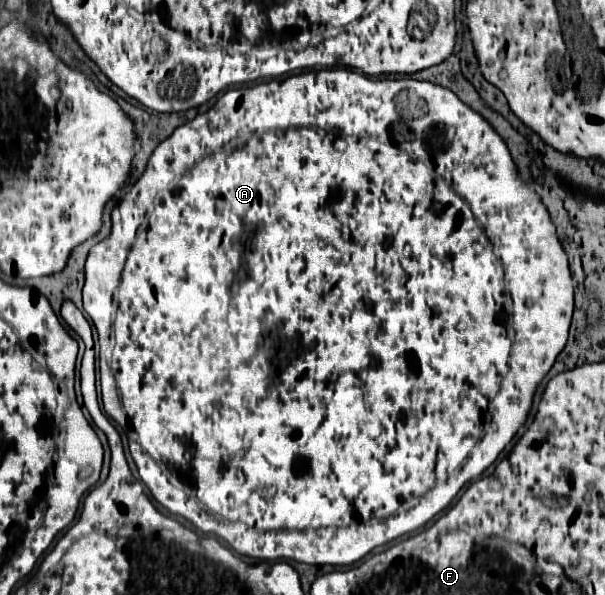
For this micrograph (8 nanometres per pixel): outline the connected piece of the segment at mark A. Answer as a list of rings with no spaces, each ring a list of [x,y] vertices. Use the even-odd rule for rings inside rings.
[[[337,68],[337,70],[311,70],[311,72],[301,72],[301,74],[293,74],[293,76],[287,76],[287,78],[279,78],[279,80],[269,80],[269,82],[259,82],[259,84],[253,84],[253,86],[245,86],[245,88],[237,88],[237,90],[227,90],[227,92],[225,92],[225,94],[223,94],[223,96],[221,96],[221,98],[219,98],[219,100],[217,100],[217,102],[215,102],[215,104],[213,104],[213,106],[211,106],[211,108],[209,108],[209,110],[207,110],[207,112],[203,112],[203,114],[199,114],[199,116],[197,116],[197,118],[193,118],[193,120],[191,120],[191,122],[187,122],[187,124],[183,124],[183,126],[179,126],[179,128],[177,128],[177,130],[175,130],[175,132],[173,132],[173,134],[171,134],[171,136],[169,136],[169,138],[167,138],[167,140],[163,140],[163,142],[161,142],[161,144],[159,144],[159,146],[157,146],[157,148],[155,148],[155,152],[153,152],[153,154],[151,154],[151,158],[149,158],[149,164],[147,164],[147,168],[145,168],[145,172],[143,172],[143,176],[141,176],[141,178],[139,178],[139,180],[137,180],[137,182],[135,182],[135,184],[133,184],[133,188],[131,188],[131,190],[129,190],[129,192],[127,192],[127,194],[125,194],[125,196],[123,196],[123,198],[121,198],[121,200],[119,200],[119,204],[117,204],[117,206],[115,206],[115,208],[113,208],[113,212],[111,212],[111,218],[113,218],[113,230],[111,230],[111,234],[109,234],[109,236],[107,236],[107,238],[105,238],[105,240],[101,240],[101,242],[99,242],[99,244],[97,244],[97,246],[93,246],[93,248],[91,248],[91,252],[89,252],[89,256],[87,256],[87,264],[85,264],[85,286],[83,286],[83,308],[85,308],[85,312],[87,312],[87,314],[89,314],[89,318],[91,318],[91,320],[93,320],[93,324],[95,324],[95,328],[97,328],[97,332],[99,332],[99,344],[101,344],[101,398],[103,398],[103,408],[105,408],[105,412],[107,412],[107,414],[109,414],[109,416],[111,416],[111,418],[113,418],[113,420],[115,420],[115,422],[117,422],[117,424],[119,424],[119,426],[121,426],[121,428],[125,428],[125,430],[127,430],[127,434],[129,434],[129,450],[131,450],[131,456],[133,456],[133,460],[135,460],[135,464],[137,464],[137,470],[139,470],[139,476],[141,476],[141,480],[143,480],[143,482],[145,482],[145,486],[147,486],[147,488],[149,488],[149,490],[151,490],[151,494],[153,494],[153,498],[155,498],[155,500],[157,500],[157,502],[159,502],[159,504],[161,504],[161,506],[165,506],[165,508],[167,508],[167,510],[169,510],[169,512],[171,512],[171,514],[177,514],[177,516],[183,516],[183,518],[187,518],[187,520],[189,520],[189,522],[193,522],[193,524],[194,524],[194,527],[195,527],[195,528],[196,528],[196,527],[197,527],[197,529],[198,529],[198,530],[199,530],[199,531],[201,531],[201,532],[205,532],[205,534],[213,534],[213,536],[217,536],[217,538],[221,538],[221,541],[223,541],[223,542],[224,542],[224,543],[225,543],[225,544],[226,544],[226,545],[227,545],[227,546],[228,546],[228,547],[229,547],[229,548],[230,548],[230,549],[231,549],[231,550],[232,550],[232,551],[233,551],[233,552],[234,552],[234,553],[236,553],[236,554],[238,554],[238,555],[239,555],[239,556],[251,556],[251,558],[261,558],[261,560],[279,560],[279,558],[289,558],[289,560],[295,560],[295,562],[305,562],[305,564],[331,564],[331,566],[349,566],[349,564],[353,564],[353,562],[357,562],[357,560],[361,560],[361,558],[363,558],[363,556],[365,556],[365,554],[369,554],[369,552],[371,552],[371,550],[373,550],[373,548],[377,548],[377,546],[383,546],[383,544],[387,544],[387,542],[393,542],[393,540],[395,540],[395,538],[401,538],[401,536],[405,536],[405,534],[411,534],[411,532],[415,532],[415,530],[419,530],[419,528],[423,528],[423,526],[425,526],[425,524],[427,524],[427,522],[429,522],[429,520],[433,520],[433,518],[435,518],[435,516],[437,516],[437,514],[439,514],[439,512],[443,512],[443,510],[445,510],[445,508],[447,508],[447,506],[449,506],[449,504],[451,504],[451,500],[453,500],[453,498],[455,498],[455,496],[457,496],[457,492],[459,492],[459,490],[461,490],[461,488],[463,488],[463,486],[465,486],[465,484],[467,484],[467,482],[471,482],[471,480],[473,480],[473,478],[479,478],[479,476],[481,476],[481,472],[483,472],[483,470],[487,470],[487,468],[489,468],[489,466],[491,466],[491,464],[493,464],[493,462],[495,462],[495,460],[497,460],[497,456],[499,456],[499,454],[501,454],[501,452],[503,452],[503,450],[505,450],[505,446],[507,446],[507,444],[509,444],[509,442],[511,442],[511,440],[513,440],[513,436],[515,436],[515,434],[517,434],[517,432],[519,432],[519,428],[521,428],[521,426],[523,426],[523,424],[525,424],[525,422],[527,422],[527,416],[529,416],[529,412],[531,412],[531,404],[533,404],[533,396],[535,396],[535,390],[537,390],[537,386],[539,386],[539,384],[541,384],[541,380],[543,380],[543,378],[545,378],[545,376],[547,376],[547,372],[549,372],[549,370],[551,370],[551,366],[553,366],[553,364],[555,364],[555,360],[557,360],[557,356],[559,356],[559,352],[561,352],[561,350],[563,350],[563,348],[565,348],[565,344],[567,344],[567,338],[569,338],[569,326],[571,326],[571,316],[573,316],[573,308],[575,308],[575,306],[573,306],[573,292],[575,292],[575,282],[573,282],[573,276],[571,276],[571,268],[569,268],[569,258],[567,258],[567,254],[565,254],[565,250],[563,250],[563,246],[561,246],[561,242],[559,242],[559,236],[557,236],[557,230],[555,230],[555,224],[553,224],[553,220],[551,220],[551,216],[549,216],[549,212],[547,212],[547,208],[545,208],[545,206],[543,206],[543,202],[541,202],[541,198],[539,198],[539,196],[537,196],[537,192],[535,192],[535,188],[533,188],[533,184],[529,184],[529,182],[527,182],[527,180],[525,180],[525,178],[521,178],[521,174],[519,174],[519,170],[517,170],[517,166],[515,166],[515,162],[513,162],[513,158],[511,158],[511,154],[509,154],[509,148],[507,148],[507,144],[505,144],[505,142],[503,142],[503,138],[501,138],[501,136],[499,136],[499,134],[497,134],[497,132],[495,132],[495,130],[493,130],[493,126],[491,126],[491,124],[489,124],[489,122],[487,122],[487,120],[485,120],[485,118],[483,118],[483,116],[479,116],[479,114],[477,114],[477,112],[475,112],[475,110],[471,110],[471,108],[469,108],[469,106],[467,106],[467,104],[463,104],[463,102],[461,102],[461,100],[459,100],[459,98],[457,98],[457,96],[455,96],[455,94],[453,94],[453,92],[451,92],[451,90],[449,90],[449,88],[443,88],[443,86],[437,86],[437,84],[431,84],[431,82],[425,82],[425,80],[423,80],[423,82],[421,82],[421,80],[413,80],[413,78],[399,78],[399,80],[393,80],[393,78],[383,78],[383,80],[381,80],[381,78],[367,78],[367,76],[363,76],[363,74],[359,74],[359,72],[355,72],[355,70],[347,70],[347,68]],[[291,118],[303,118],[303,126],[295,126],[295,122],[291,122]]]

